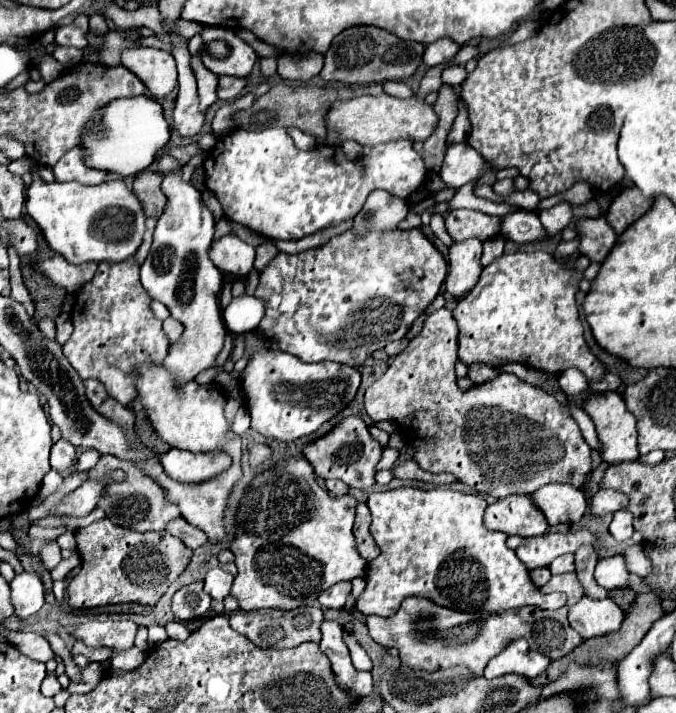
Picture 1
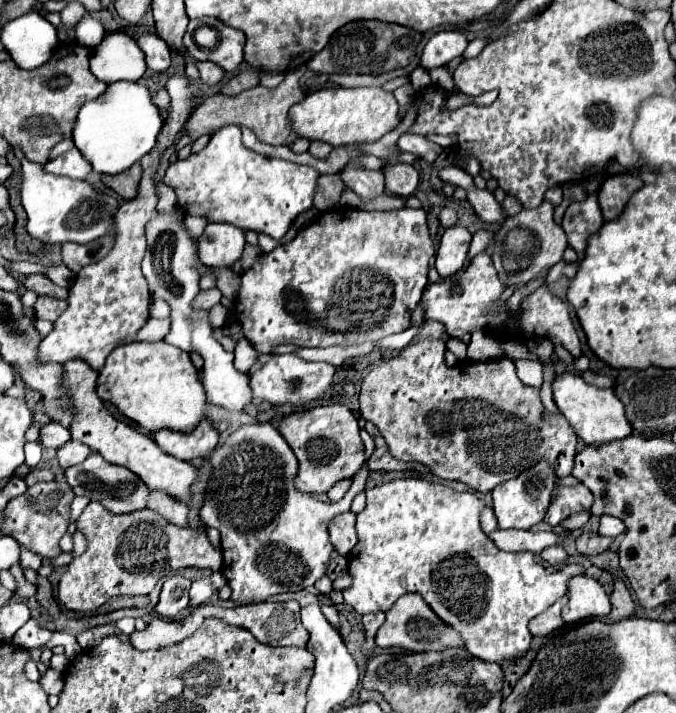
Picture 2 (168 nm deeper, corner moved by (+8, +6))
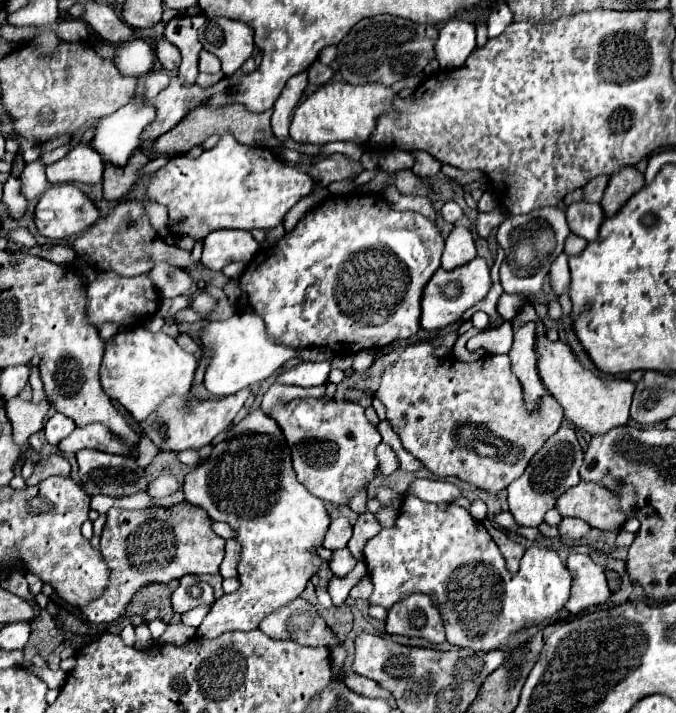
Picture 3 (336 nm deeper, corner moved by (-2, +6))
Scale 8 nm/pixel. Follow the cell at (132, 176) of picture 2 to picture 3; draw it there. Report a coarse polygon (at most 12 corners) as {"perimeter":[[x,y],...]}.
{"perimeter":[[138,150],[126,166],[104,164],[104,198],[122,200],[150,158]]}

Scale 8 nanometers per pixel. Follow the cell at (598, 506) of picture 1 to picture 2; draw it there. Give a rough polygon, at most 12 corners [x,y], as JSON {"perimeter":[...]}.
{"perimeter":[[576,512],[562,522],[566,530],[582,528],[592,514]]}

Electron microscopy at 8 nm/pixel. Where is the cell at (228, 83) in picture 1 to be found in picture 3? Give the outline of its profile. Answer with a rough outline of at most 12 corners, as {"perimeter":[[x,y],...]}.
{"perimeter":[[202,50],[198,58],[200,72],[220,72],[220,60]]}

